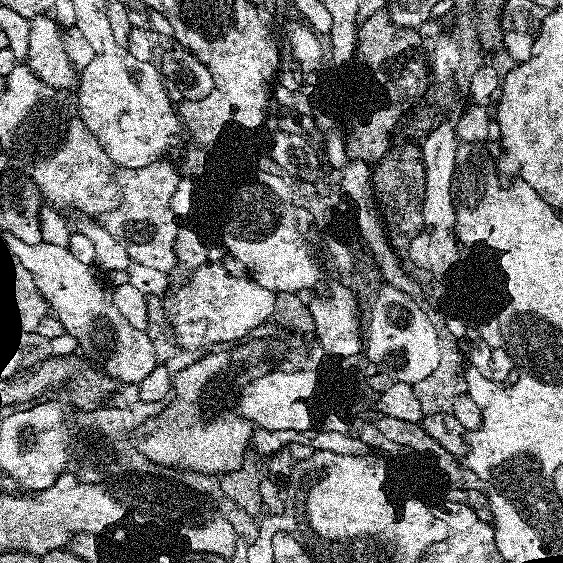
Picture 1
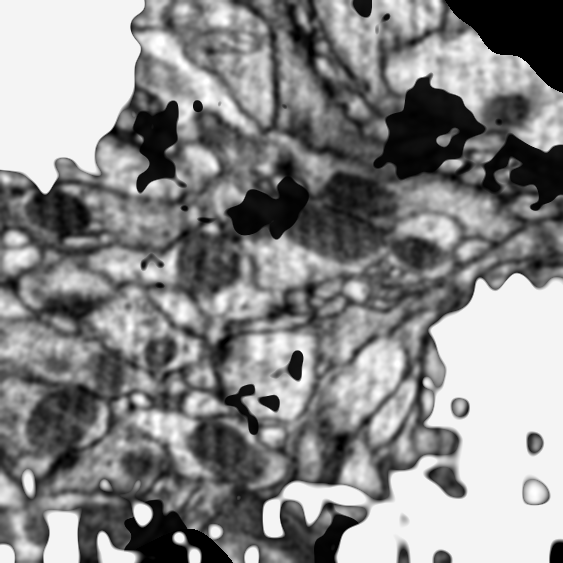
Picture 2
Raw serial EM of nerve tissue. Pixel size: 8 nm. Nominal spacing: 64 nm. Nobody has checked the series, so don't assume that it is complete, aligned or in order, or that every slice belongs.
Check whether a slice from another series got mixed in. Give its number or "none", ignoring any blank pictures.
none

